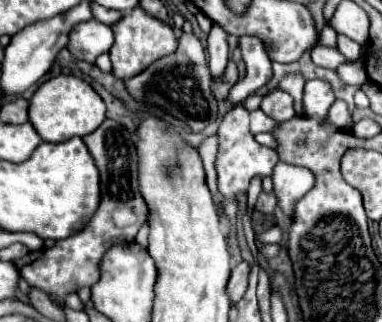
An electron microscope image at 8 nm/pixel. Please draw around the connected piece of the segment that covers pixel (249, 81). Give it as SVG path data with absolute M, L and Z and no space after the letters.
M242 36L238 46L246 64L246 76L230 90L228 100L232 102L244 102L252 92L262 88L272 78L272 62L266 52L262 52L264 46L256 36Z

